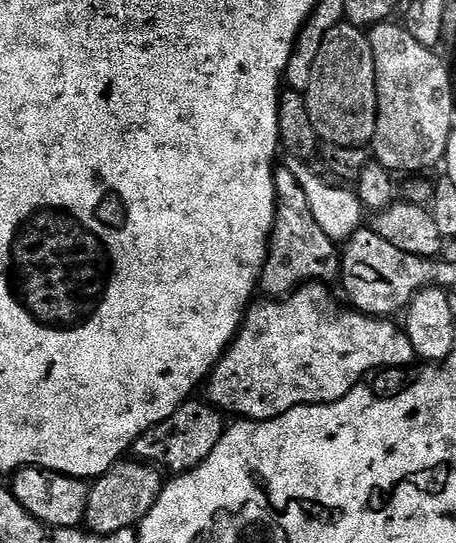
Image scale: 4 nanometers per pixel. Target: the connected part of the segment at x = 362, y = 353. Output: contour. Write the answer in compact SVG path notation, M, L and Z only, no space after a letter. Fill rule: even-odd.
M312 282L298 288L296 292L290 293L282 298L263 298L263 301L252 303L248 307L242 324L235 334L234 340L224 352L222 358L216 362L215 368L205 381L205 389L207 388L206 399L214 404L216 408L224 413L230 414L232 417L242 418L244 420L272 420L278 416L283 416L289 410L299 408L302 404L332 404L341 398L345 398L345 394L349 394L352 390L360 387L362 376L370 377L379 371L380 368L407 368L411 363L416 363L417 357L413 348L413 342L409 342L406 331L402 327L399 328L387 318L376 318L374 316L364 316L358 310L352 310L350 307L344 306L339 308L337 301L331 297L331 292L326 283Z

